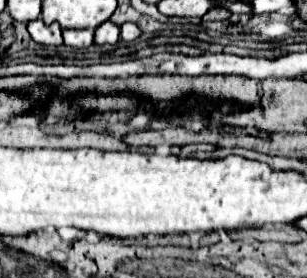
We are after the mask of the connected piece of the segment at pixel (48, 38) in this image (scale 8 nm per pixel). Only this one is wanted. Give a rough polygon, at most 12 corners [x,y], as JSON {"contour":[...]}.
{"contour":[[43,20],[27,24],[31,38],[43,46],[61,46],[59,24]]}

